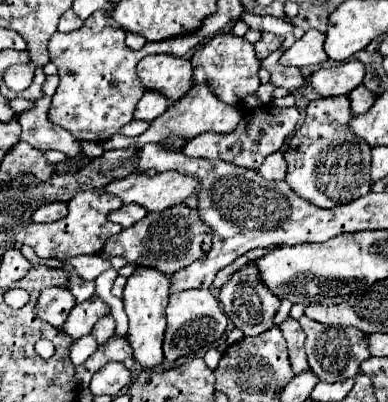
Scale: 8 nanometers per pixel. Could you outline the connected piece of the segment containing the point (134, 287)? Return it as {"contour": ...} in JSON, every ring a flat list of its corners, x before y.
{"contour":[[138,268,124,288,124,310,130,318,128,344,132,346,132,356,142,370,152,370,164,362,162,340,166,330,166,304,168,304,168,282,166,274,152,268]]}

